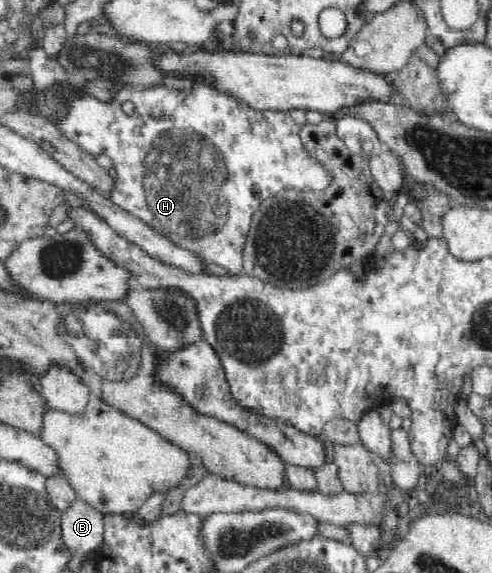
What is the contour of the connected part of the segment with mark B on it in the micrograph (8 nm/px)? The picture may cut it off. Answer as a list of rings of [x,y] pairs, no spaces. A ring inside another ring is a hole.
[[[73,502],[60,516],[63,545],[73,552],[73,556],[81,554],[83,557],[98,552],[105,541],[104,520],[105,514],[87,502]]]

